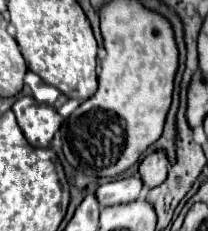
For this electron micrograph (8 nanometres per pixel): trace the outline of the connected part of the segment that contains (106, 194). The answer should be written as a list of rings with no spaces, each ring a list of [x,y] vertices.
[[[128,176],[128,178],[120,178],[116,182],[108,182],[98,186],[96,190],[96,198],[100,202],[100,206],[114,206],[120,202],[132,202],[140,196],[144,184],[138,176]]]

